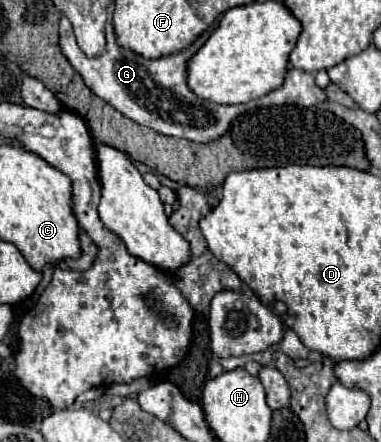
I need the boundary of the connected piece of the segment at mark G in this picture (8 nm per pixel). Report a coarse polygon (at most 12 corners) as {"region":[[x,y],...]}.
{"region":[[60,18],[60,48],[84,84],[164,136],[210,142],[244,104],[220,106],[186,86],[182,52],[148,60],[116,42],[88,58]]}

